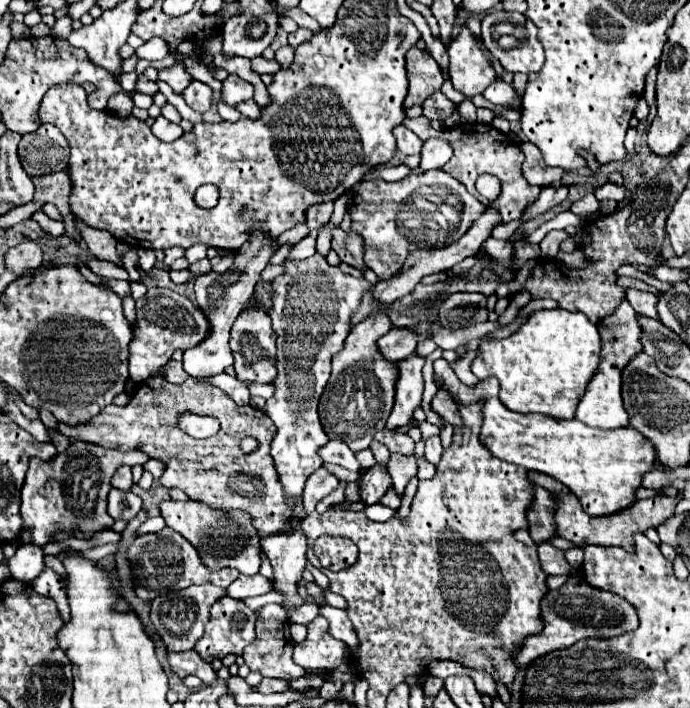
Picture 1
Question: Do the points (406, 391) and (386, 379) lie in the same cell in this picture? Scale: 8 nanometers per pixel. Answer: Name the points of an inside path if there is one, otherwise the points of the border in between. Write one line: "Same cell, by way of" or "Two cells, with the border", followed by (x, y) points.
Two cells, with the border (386, 428), (387, 419), (391, 414), (392, 406), (394, 406), (395, 404), (396, 378), (399, 378), (397, 363)

